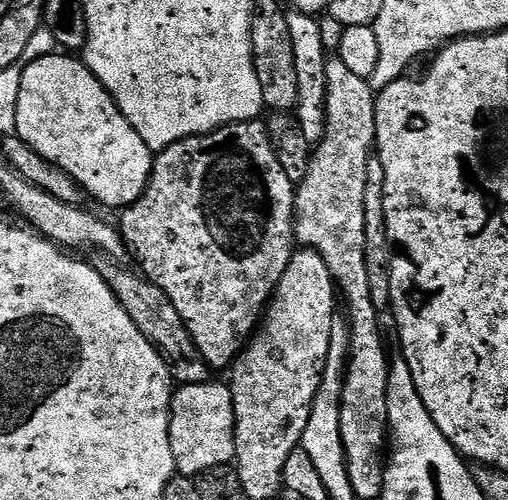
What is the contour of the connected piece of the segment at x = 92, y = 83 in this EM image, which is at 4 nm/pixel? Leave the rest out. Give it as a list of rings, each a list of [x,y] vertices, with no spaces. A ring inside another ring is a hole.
[[[72,53],[44,55],[31,60],[22,70],[22,89],[18,89],[18,117],[16,133],[34,153],[42,153],[46,161],[58,165],[74,177],[89,200],[97,199],[104,207],[129,207],[138,201],[148,188],[152,176],[154,153],[138,137],[136,125],[118,109],[114,97],[104,88],[102,81],[91,72],[83,58]]]

